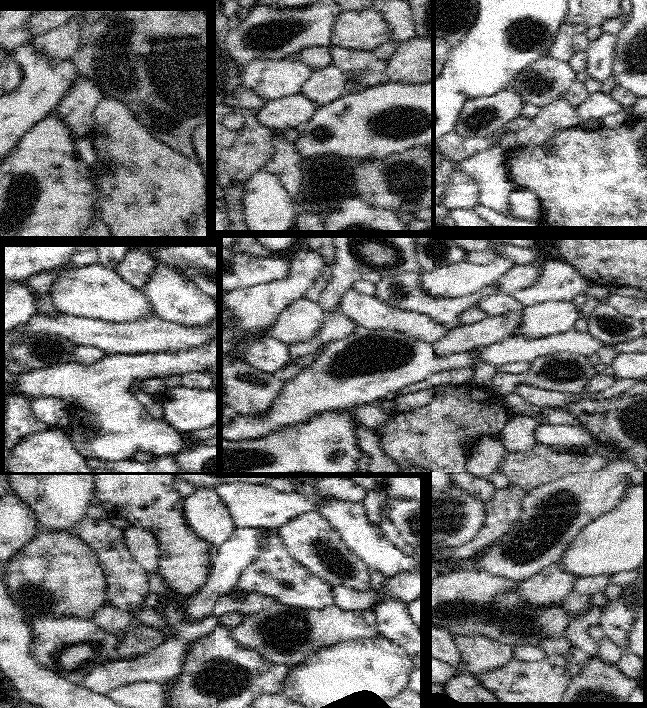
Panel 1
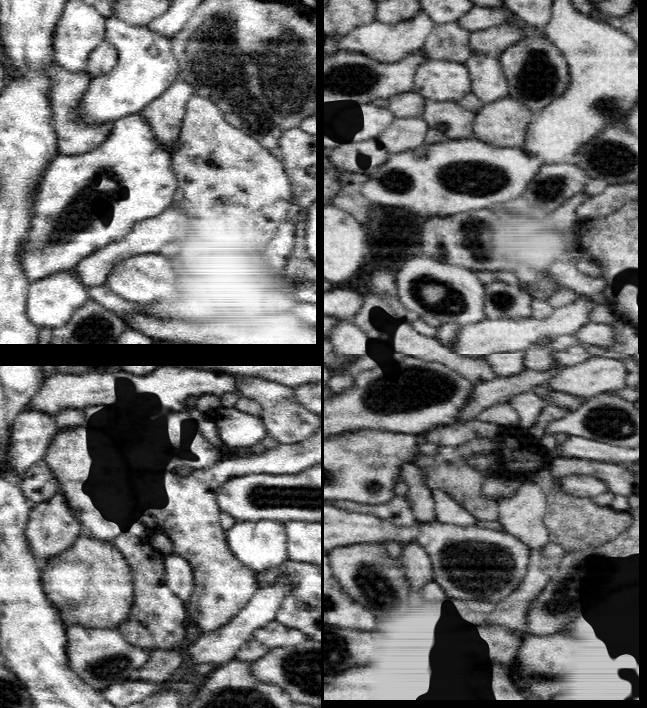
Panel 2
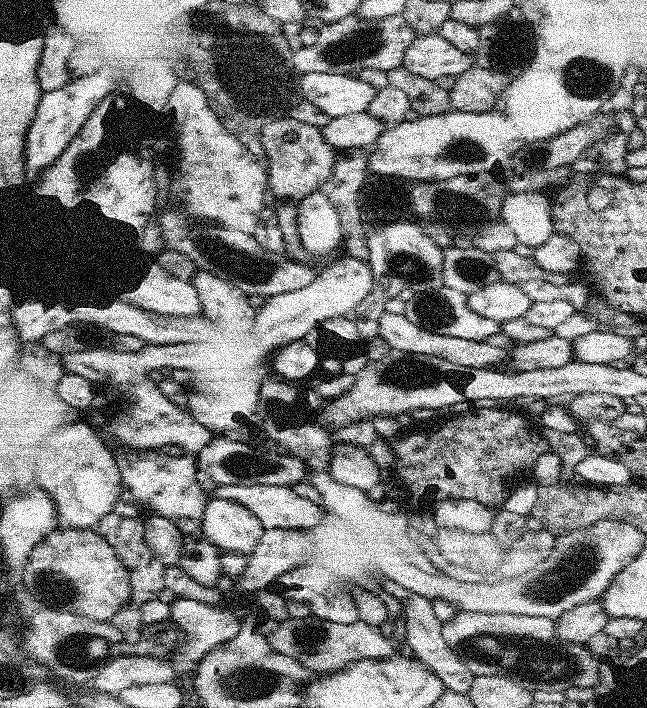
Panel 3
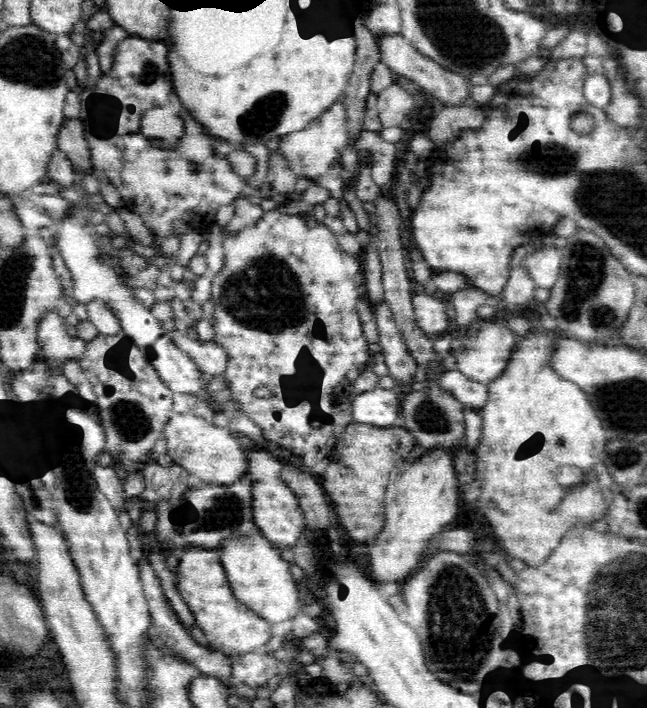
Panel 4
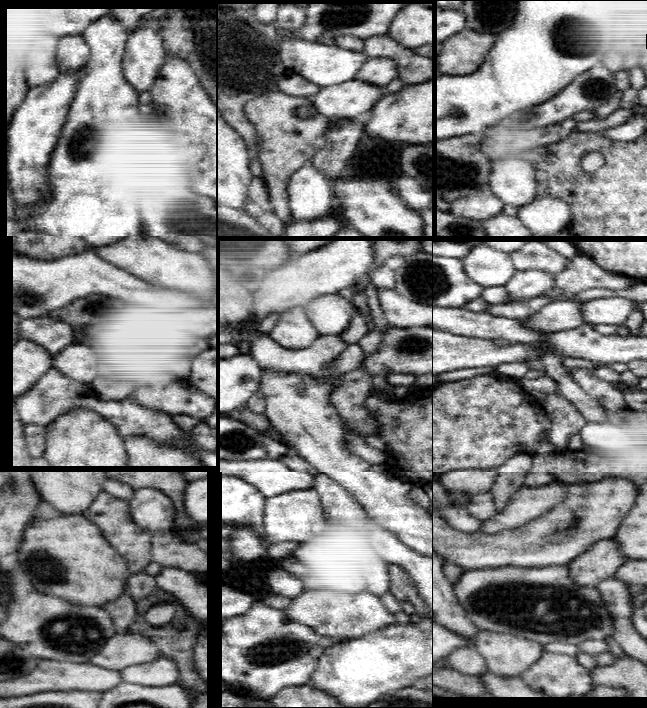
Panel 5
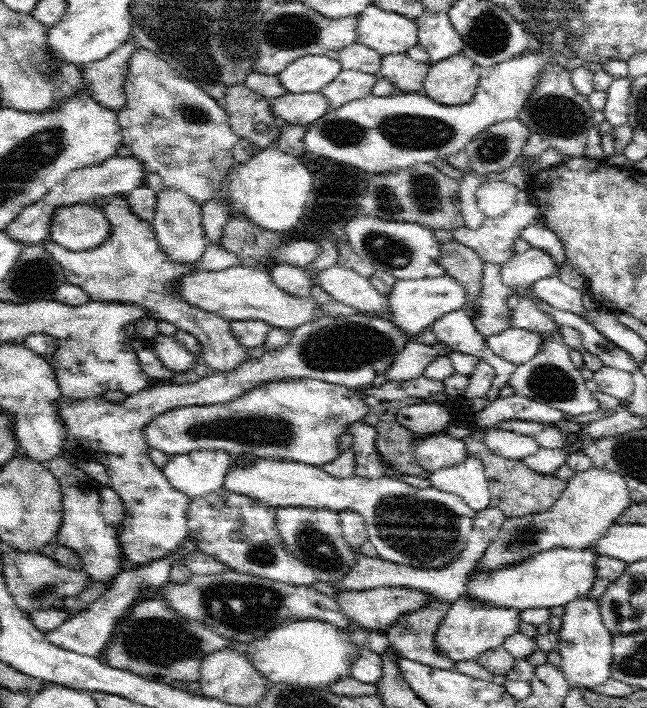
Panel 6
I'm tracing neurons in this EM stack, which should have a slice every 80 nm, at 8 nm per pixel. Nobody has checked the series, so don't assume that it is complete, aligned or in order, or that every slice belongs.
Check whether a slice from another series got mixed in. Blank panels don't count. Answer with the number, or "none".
4

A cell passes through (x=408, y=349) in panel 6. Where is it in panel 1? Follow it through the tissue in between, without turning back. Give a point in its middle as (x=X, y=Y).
(x=470, y=337)

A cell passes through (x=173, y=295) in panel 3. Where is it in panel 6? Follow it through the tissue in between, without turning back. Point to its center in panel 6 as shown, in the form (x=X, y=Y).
(x=76, y=227)

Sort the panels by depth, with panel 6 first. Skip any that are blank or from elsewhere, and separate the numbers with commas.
6, 2, 1, 3, 5

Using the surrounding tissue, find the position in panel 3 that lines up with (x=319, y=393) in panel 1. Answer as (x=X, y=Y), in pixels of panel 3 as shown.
(x=346, y=406)

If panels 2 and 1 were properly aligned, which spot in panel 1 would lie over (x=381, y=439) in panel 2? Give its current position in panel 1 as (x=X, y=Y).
(x=343, y=409)

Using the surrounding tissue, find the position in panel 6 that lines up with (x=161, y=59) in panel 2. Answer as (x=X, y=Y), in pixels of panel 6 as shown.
(x=112, y=13)

